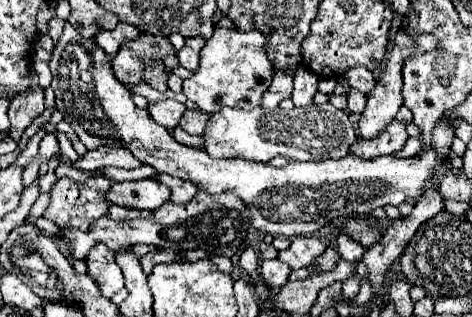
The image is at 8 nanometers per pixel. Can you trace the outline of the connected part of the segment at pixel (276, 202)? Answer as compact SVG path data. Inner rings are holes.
M69 24L65 26L65 32L63 32L63 36L59 38L59 42L57 42L57 46L55 46L55 50L53 50L53 58L51 58L51 62L49 62L49 68L51 68L51 72L53 72L53 84L51 84L51 88L55 90L55 106L57 106L57 110L63 114L63 120L65 122L69 122L71 124L71 128L73 128L73 132L79 136L79 140L85 144L85 148L89 148L89 150L93 150L93 148L99 148L99 146L111 146L111 148L127 148L127 150L131 150L131 154L139 160L139 162L143 162L143 164L149 164L149 166L153 166L157 172L165 172L165 174L169 174L169 176L177 176L177 178L183 178L183 180L189 180L189 182L193 182L193 184L197 184L199 186L199 190L205 190L205 192L211 192L211 194L219 194L219 192L235 192L249 208L251 208L251 216L253 216L253 226L259 230L259 232L265 232L265 234L271 234L271 236L285 236L285 238L293 238L293 236L307 236L307 234L313 234L313 232L317 232L319 228L323 228L323 224L327 224L327 222L331 222L331 220L335 220L335 218L341 218L341 216L369 216L371 214L371 210L375 210L375 208L379 208L379 206L385 206L385 204L393 204L393 206L399 206L401 202L405 202L405 200L409 200L411 204L415 204L415 200L417 200L417 196L419 196L419 192L423 192L423 184L425 184L425 180L427 180L427 176L431 176L431 168L439 168L439 156L435 156L435 150L431 148L427 154L423 154L421 158L395 158L395 156L379 156L379 158L375 158L375 160L359 160L357 156L345 156L345 158L339 158L339 160L323 160L323 162L289 162L287 166L283 166L283 168L275 168L275 166L271 166L271 164L263 164L263 162L249 162L249 160L241 160L241 158L233 158L233 160L213 160L211 156L207 156L207 152L203 152L201 148L191 148L191 146L183 146L183 144L179 144L169 132L167 132L167 128L163 128L163 126L159 126L159 124L155 124L149 116L147 116L147 110L141 110L141 108L137 108L135 104L133 104L133 100L131 100L131 92L123 86L123 84L119 84L119 80L115 80L115 74L113 74L113 70L111 70L111 56L107 56L91 38L81 38L77 32L75 32L75 28L71 28Z

